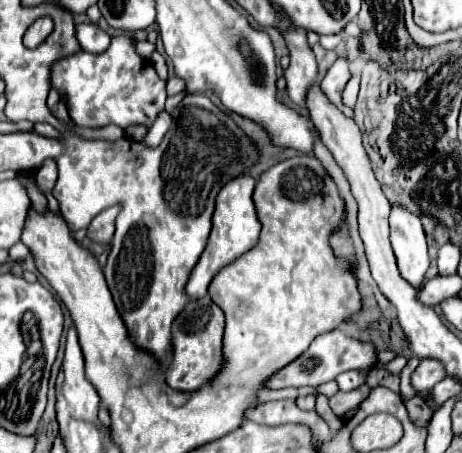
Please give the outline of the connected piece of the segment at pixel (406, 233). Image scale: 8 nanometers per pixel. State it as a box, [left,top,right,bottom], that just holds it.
[389,205,429,287]

